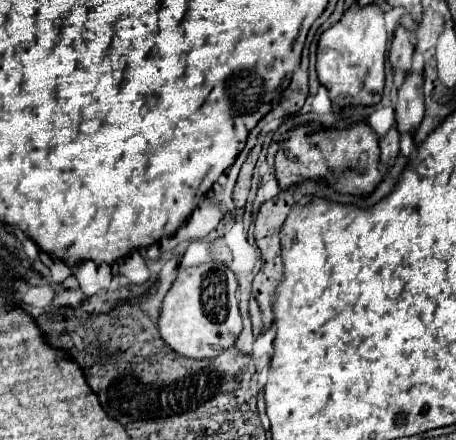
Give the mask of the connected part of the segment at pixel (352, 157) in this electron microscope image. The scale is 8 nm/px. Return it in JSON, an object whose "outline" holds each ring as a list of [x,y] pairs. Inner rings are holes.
{"outline":[[[354,125],[350,129],[326,129],[314,131],[308,127],[298,127],[290,133],[290,139],[280,145],[276,155],[276,181],[280,189],[290,189],[302,181],[326,181],[334,191],[342,195],[366,197],[380,183],[382,175],[378,171],[380,147],[376,133],[366,125]]]}

